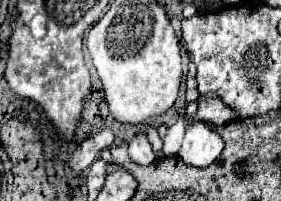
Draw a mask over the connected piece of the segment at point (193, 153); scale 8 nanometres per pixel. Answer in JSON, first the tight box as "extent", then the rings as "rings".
{"extent":[180,122,224,166],"rings":[[[194,122],[186,134],[180,148],[180,158],[190,166],[210,166],[224,150],[224,140],[208,124]]]}

